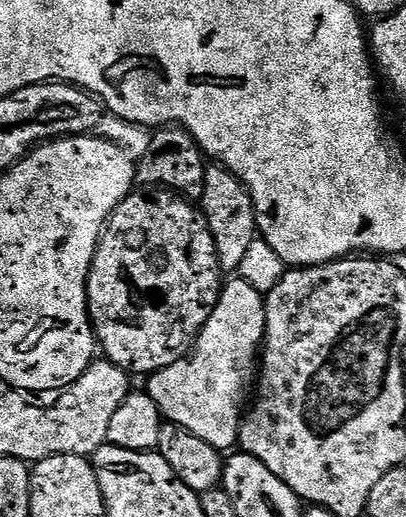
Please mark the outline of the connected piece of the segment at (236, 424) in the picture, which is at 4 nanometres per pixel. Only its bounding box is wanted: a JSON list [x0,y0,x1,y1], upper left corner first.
[144,278,266,450]

